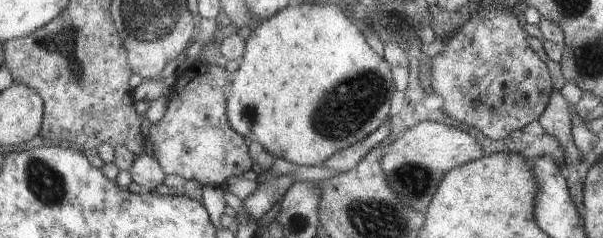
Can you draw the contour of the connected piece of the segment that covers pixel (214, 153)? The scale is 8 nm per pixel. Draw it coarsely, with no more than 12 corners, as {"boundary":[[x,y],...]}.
{"boundary":[[198,60],[151,125],[166,175],[224,187],[254,167],[228,121],[235,73]]}

